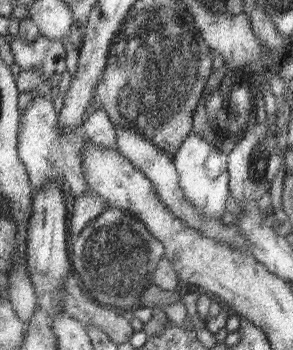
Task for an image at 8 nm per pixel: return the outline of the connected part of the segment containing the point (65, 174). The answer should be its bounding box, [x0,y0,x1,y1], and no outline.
[19,96,92,201]

